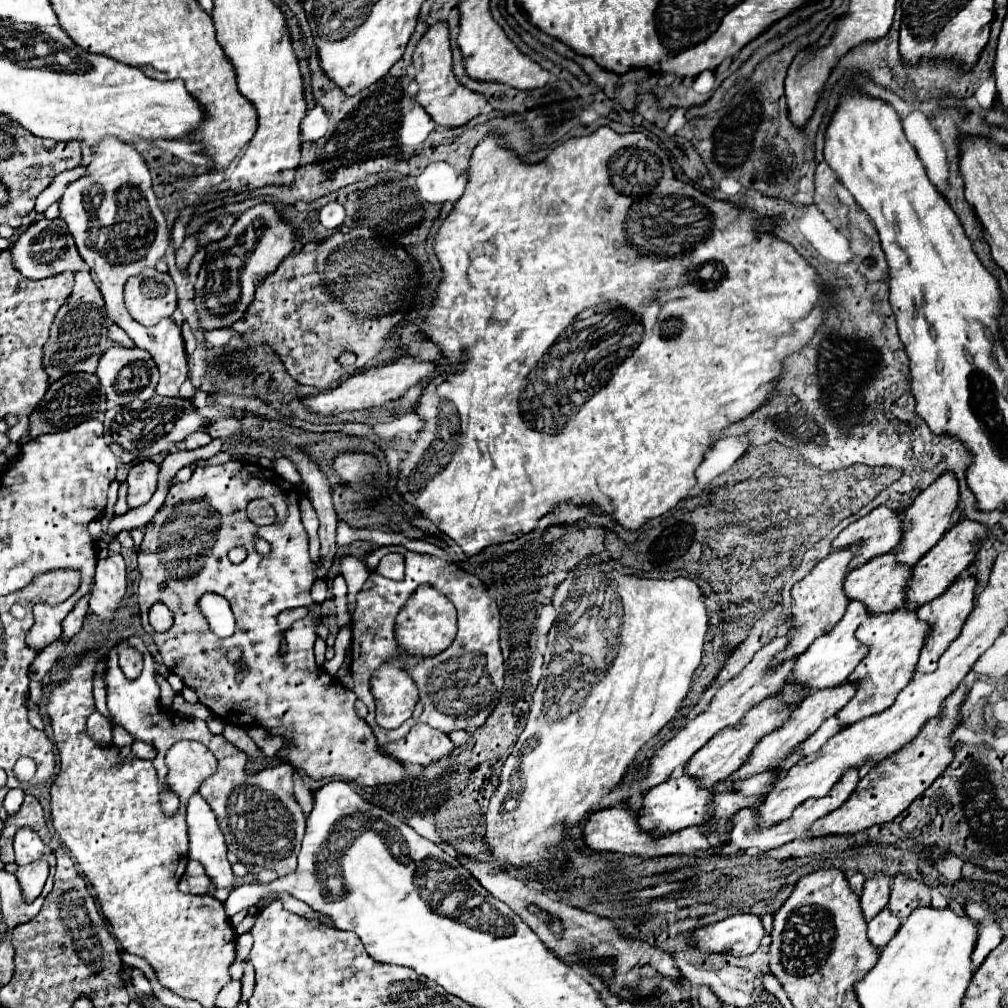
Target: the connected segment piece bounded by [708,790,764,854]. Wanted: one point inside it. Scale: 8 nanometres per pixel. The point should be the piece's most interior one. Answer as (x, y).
(727, 804)

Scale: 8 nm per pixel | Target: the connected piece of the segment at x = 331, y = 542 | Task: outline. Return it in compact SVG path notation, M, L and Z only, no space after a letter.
M284 446L282 454L292 460L302 476L302 482L308 486L310 490L310 502L314 506L314 510L318 512L320 518L320 566L316 568L316 578L318 580L328 580L328 572L330 566L336 560L336 512L332 506L332 496L330 496L330 486L326 476L320 472L320 468L310 462L310 458L300 450L300 448L292 448L292 446Z

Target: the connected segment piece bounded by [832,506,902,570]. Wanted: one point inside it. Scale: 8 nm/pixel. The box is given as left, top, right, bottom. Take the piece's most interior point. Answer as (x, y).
(878, 532)

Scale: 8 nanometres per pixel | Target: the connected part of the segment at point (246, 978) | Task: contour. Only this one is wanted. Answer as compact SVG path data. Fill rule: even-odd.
M248 961L247 966L244 968L244 975L241 979L241 982L242 982L242 989L239 1003L248 1000L254 990L255 969L250 961Z

